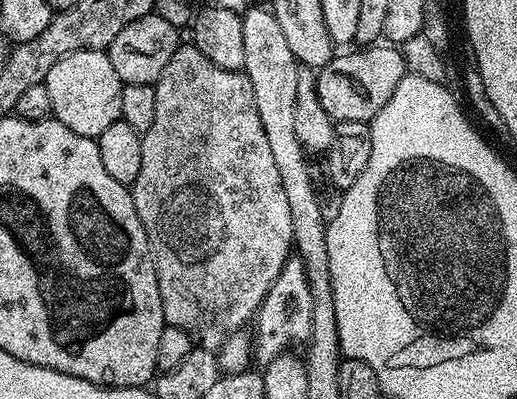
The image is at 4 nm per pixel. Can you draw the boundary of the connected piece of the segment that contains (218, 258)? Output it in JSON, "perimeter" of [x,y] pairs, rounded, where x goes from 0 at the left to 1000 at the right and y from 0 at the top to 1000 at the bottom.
{"perimeter":[[[364,105],[340,123],[337,145],[321,155],[321,175],[302,198],[302,258],[298,306],[290,326],[275,333],[275,419],[267,426],[267,446],[251,464],[259,526],[267,526],[267,546],[275,546],[275,566],[286,589],[286,612],[294,622],[294,647],[302,657],[306,727],[313,747],[317,810],[323,820],[352,827],[368,845],[381,872],[397,872],[418,882],[433,862],[433,850],[466,830],[472,810],[485,805],[495,779],[507,767],[522,717],[530,717],[530,697],[567,639],[565,569],[561,566],[561,506],[553,506],[553,484],[545,479],[545,444],[538,439],[538,416],[515,348],[515,326],[507,326],[507,296],[499,296],[499,266],[491,256],[491,216],[484,216],[484,195],[470,178],[447,180],[414,165],[391,125]]]}

